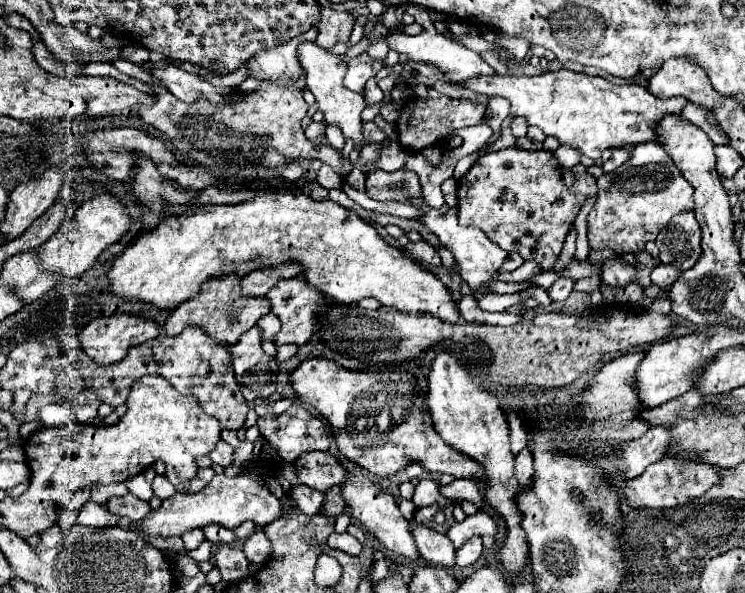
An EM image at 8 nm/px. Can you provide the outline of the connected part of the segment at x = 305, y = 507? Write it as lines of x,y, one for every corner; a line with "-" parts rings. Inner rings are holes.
298,485
292,489
294,505
306,515
314,515
314,513
322,511
322,497
324,497
324,493
318,493
316,489
310,489
306,485

